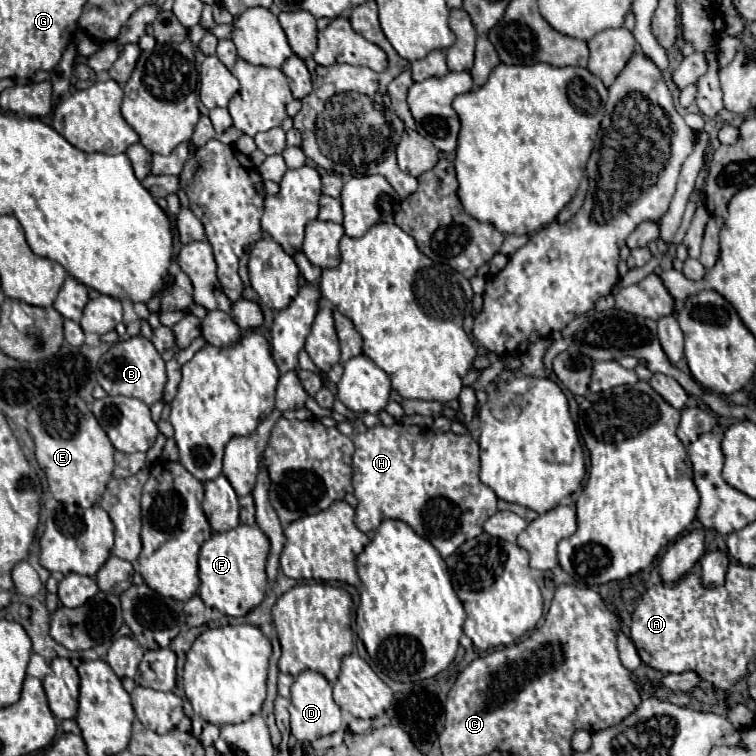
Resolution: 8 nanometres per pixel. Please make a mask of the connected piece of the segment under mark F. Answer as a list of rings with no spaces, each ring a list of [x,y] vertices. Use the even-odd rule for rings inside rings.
[[[239,524],[229,532],[215,532],[199,554],[199,596],[209,608],[217,608],[221,614],[241,618],[249,610],[261,604],[267,590],[265,562],[269,554],[269,538],[257,528]]]

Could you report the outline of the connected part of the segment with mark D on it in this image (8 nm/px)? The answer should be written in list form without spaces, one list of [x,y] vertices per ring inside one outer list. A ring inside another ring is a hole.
[[[305,670],[303,674],[299,674],[291,686],[290,698],[290,728],[291,734],[297,740],[314,741],[315,738],[333,734],[341,729],[341,710],[331,696],[331,684],[319,672]]]

